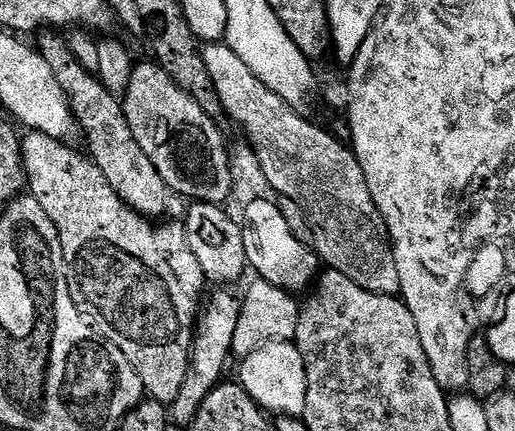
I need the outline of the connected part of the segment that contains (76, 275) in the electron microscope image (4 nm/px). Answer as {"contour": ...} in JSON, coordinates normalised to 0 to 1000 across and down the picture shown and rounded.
{"contour":[[[58,304],[52,316],[43,323],[43,381],[50,394],[54,443],[70,466],[78,466],[78,476],[85,476],[85,494],[93,494],[93,503],[101,503],[101,522],[109,522],[109,531],[117,541],[117,568],[124,578],[124,606],[128,608],[128,650],[136,664],[140,698],[148,708],[148,717],[155,717],[155,726],[175,742],[200,787],[217,791],[217,800],[231,805],[241,819],[241,828],[249,828],[256,856],[264,856],[264,865],[272,875],[278,910],[289,923],[301,926],[305,935],[324,940],[338,935],[342,912],[350,912],[350,893],[357,893],[357,875],[365,865],[369,794],[377,789],[377,754],[384,745],[384,726],[396,701],[396,677],[404,666],[400,636],[388,624],[388,606],[381,606],[381,587],[373,587],[373,568],[365,568],[359,524],[351,515],[322,517],[324,513],[309,515],[301,524],[283,501],[266,499],[233,459],[225,439],[217,439],[217,429],[210,429],[210,411],[202,411],[202,401],[194,401],[194,392],[173,357],[161,355],[157,348],[151,353],[148,343],[136,341],[144,336],[134,329],[103,323],[76,304]]]}

